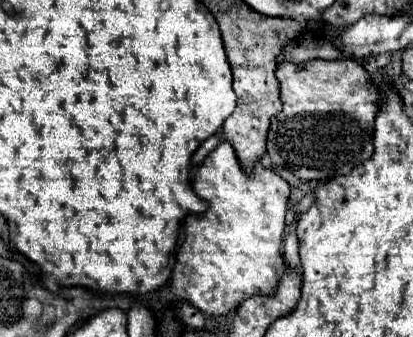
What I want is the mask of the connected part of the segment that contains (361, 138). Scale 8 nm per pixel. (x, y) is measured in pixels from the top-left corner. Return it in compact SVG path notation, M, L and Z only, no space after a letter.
M313 59L299 65L283 61L279 63L275 75L281 85L281 101L283 101L283 111L273 119L267 137L267 153L275 167L289 169L295 177L303 181L327 181L337 175L349 175L359 163L371 157L373 121L377 115L379 93L371 85L371 77L359 61Z

